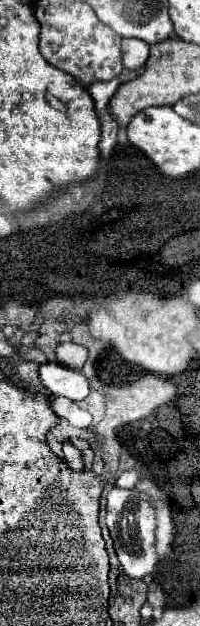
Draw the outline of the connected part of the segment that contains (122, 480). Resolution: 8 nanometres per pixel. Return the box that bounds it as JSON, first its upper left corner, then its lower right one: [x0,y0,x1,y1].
[116,469,140,489]

